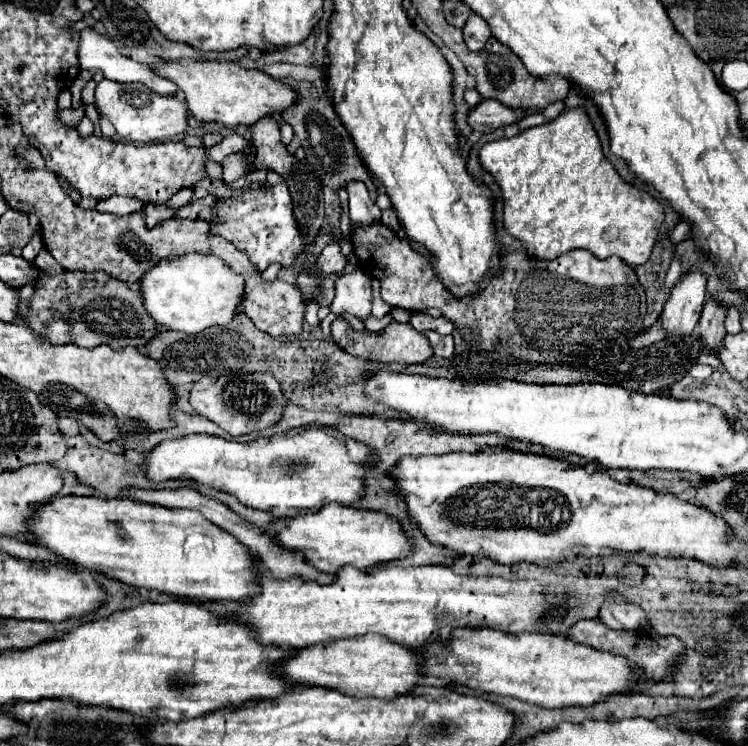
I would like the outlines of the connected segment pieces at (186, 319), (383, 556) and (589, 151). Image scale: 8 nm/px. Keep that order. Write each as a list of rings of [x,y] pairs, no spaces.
[[[186,253],[176,259],[164,259],[160,261],[154,269],[150,269],[142,283],[140,283],[142,295],[144,295],[144,307],[150,311],[150,315],[156,319],[160,329],[174,329],[174,331],[184,331],[184,333],[200,333],[206,331],[208,327],[216,325],[228,325],[232,317],[238,313],[238,305],[244,299],[244,277],[238,275],[224,259],[216,255],[206,255],[206,253]]]
[[[328,503],[316,513],[280,519],[268,529],[268,533],[272,539],[280,539],[284,547],[292,547],[292,551],[304,551],[316,569],[332,575],[344,565],[368,569],[380,563],[406,559],[412,553],[412,543],[402,531],[398,519],[386,515],[384,511],[344,507],[340,503]]]
[[[574,107],[574,109],[568,109],[564,111],[560,117],[556,117],[554,121],[546,123],[546,125],[538,125],[538,127],[530,127],[530,129],[524,129],[520,131],[518,135],[514,137],[502,137],[502,139],[496,139],[496,141],[490,141],[486,143],[482,149],[480,149],[480,163],[484,165],[486,171],[490,171],[494,175],[494,179],[500,183],[500,189],[502,189],[502,197],[504,197],[504,227],[510,235],[514,235],[518,241],[526,243],[526,245],[532,245],[534,247],[534,257],[536,259],[556,259],[560,253],[566,253],[566,251],[572,251],[572,249],[588,249],[592,251],[596,257],[600,259],[606,259],[610,255],[616,255],[620,257],[624,263],[628,263],[630,267],[636,267],[636,265],[644,265],[648,259],[650,259],[650,253],[654,249],[654,243],[656,243],[656,237],[658,237],[658,231],[660,231],[660,225],[664,221],[664,209],[662,205],[646,191],[640,191],[638,187],[634,187],[632,183],[624,181],[618,171],[612,167],[612,163],[604,157],[602,153],[602,147],[600,147],[600,139],[594,131],[594,125],[592,121],[588,119],[588,113],[584,107]]]

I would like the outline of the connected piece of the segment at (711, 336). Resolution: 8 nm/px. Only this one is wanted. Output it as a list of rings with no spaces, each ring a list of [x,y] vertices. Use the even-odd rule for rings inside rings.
[[[708,297],[708,301],[704,303],[704,309],[702,309],[698,331],[700,331],[700,337],[704,339],[704,345],[708,349],[712,349],[714,353],[718,353],[720,343],[726,335],[724,317],[726,317],[726,309],[716,301],[716,297]]]

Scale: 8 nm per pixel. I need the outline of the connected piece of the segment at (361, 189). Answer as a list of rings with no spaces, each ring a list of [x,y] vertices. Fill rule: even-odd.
[[[360,181],[348,183],[346,191],[348,191],[348,199],[350,199],[350,219],[352,219],[352,223],[370,225],[370,223],[378,223],[380,221],[382,211],[370,199],[368,189],[366,189],[364,183],[360,183]]]

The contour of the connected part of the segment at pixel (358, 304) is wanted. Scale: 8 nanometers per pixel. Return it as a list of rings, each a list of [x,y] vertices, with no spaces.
[[[362,269],[354,273],[344,273],[336,279],[336,297],[330,305],[332,313],[336,315],[352,315],[364,319],[370,315],[372,309],[372,289],[370,289],[370,275]]]

